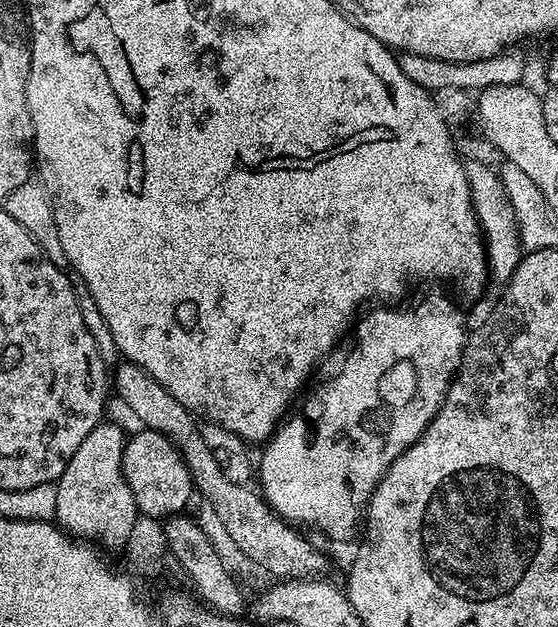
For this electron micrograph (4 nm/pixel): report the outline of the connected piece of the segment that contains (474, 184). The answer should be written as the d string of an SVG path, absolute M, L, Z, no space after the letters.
M464 160L464 173L466 182L470 186L470 198L472 199L472 209L476 211L476 217L480 222L480 229L484 234L484 248L488 257L488 271L493 281L497 280L500 286L507 284L508 279L514 274L522 255L522 245L520 243L520 227L518 218L514 216L514 206L510 206L510 198L506 198L506 190L500 181L499 171L495 167L487 168L480 160Z

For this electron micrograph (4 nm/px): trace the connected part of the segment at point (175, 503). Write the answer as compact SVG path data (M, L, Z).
M139 430L127 437L122 454L122 470L136 499L136 510L141 517L167 518L185 511L188 499L194 496L194 485L186 462L172 441L161 432Z

